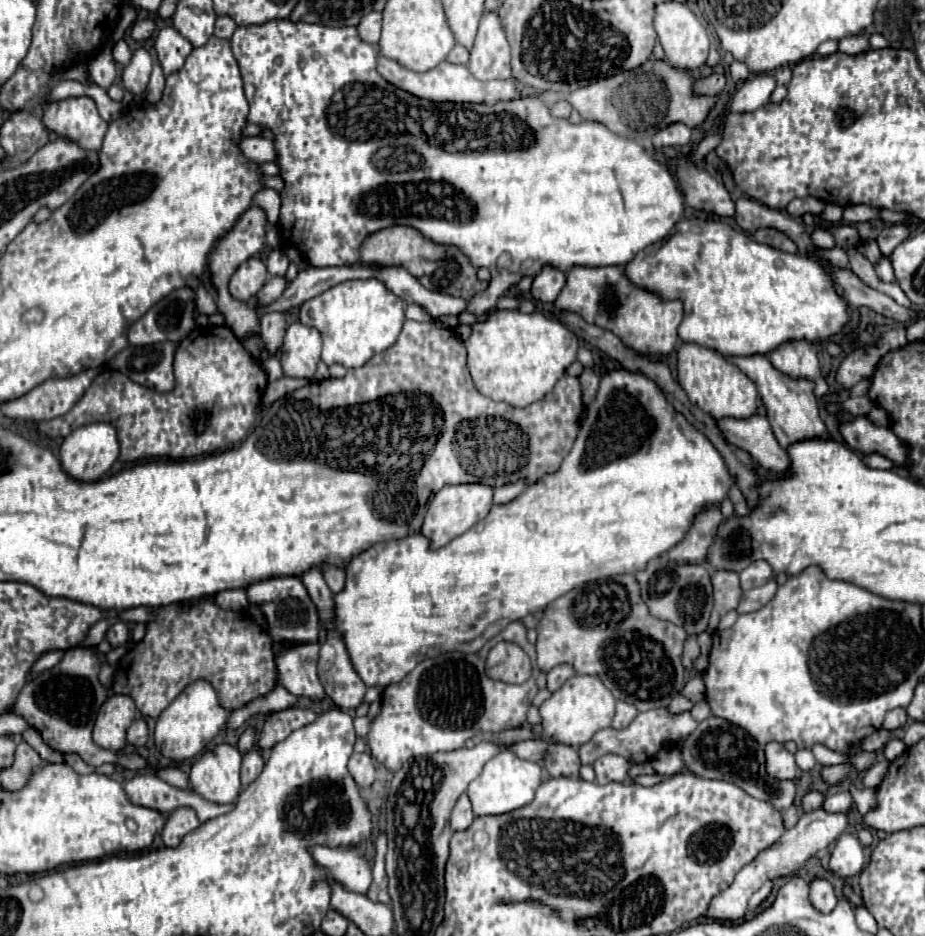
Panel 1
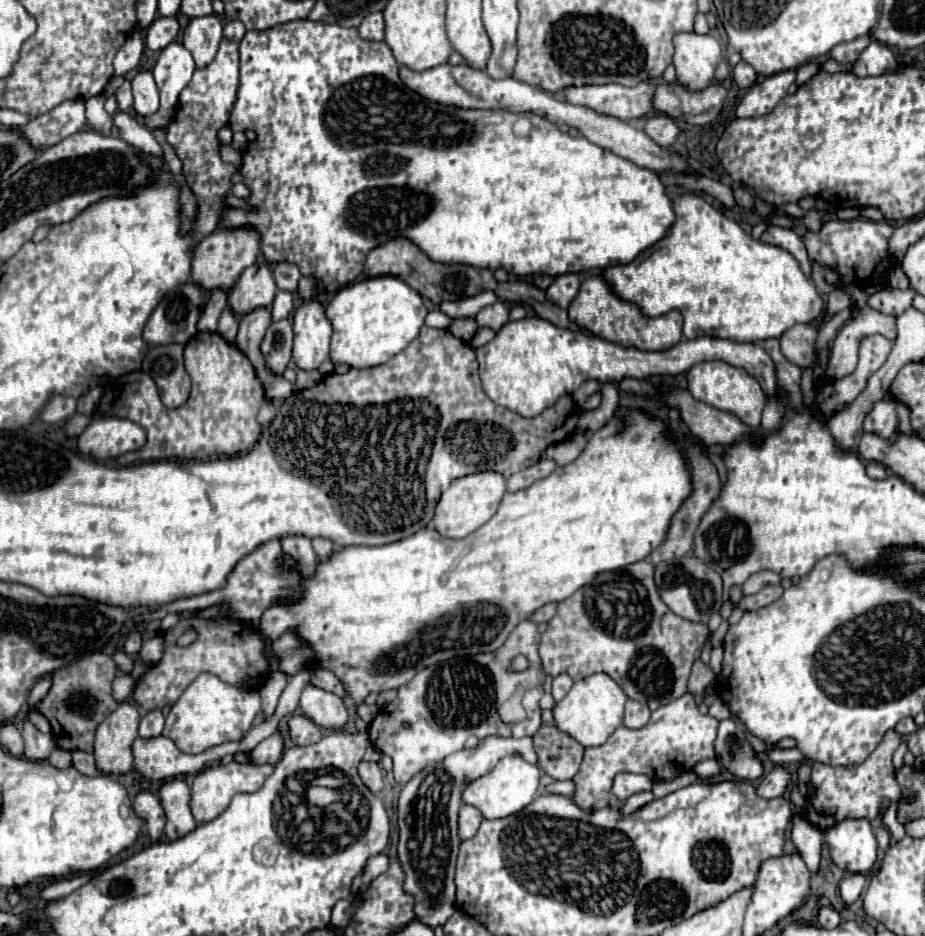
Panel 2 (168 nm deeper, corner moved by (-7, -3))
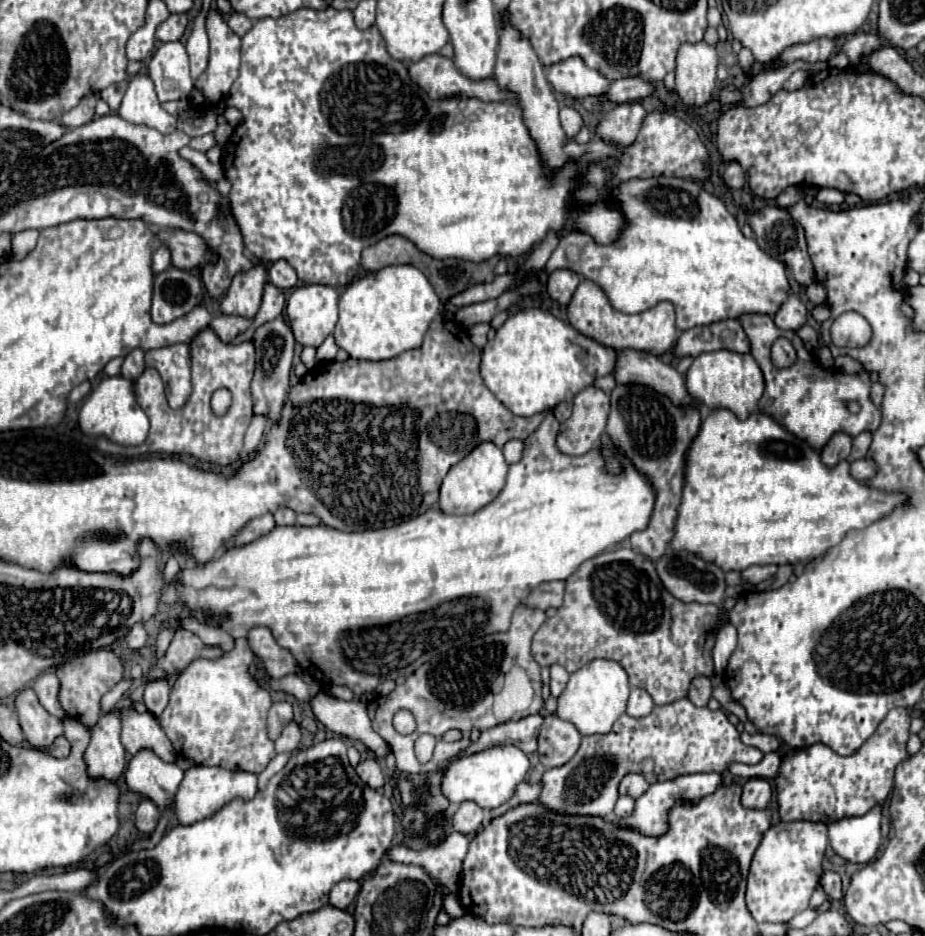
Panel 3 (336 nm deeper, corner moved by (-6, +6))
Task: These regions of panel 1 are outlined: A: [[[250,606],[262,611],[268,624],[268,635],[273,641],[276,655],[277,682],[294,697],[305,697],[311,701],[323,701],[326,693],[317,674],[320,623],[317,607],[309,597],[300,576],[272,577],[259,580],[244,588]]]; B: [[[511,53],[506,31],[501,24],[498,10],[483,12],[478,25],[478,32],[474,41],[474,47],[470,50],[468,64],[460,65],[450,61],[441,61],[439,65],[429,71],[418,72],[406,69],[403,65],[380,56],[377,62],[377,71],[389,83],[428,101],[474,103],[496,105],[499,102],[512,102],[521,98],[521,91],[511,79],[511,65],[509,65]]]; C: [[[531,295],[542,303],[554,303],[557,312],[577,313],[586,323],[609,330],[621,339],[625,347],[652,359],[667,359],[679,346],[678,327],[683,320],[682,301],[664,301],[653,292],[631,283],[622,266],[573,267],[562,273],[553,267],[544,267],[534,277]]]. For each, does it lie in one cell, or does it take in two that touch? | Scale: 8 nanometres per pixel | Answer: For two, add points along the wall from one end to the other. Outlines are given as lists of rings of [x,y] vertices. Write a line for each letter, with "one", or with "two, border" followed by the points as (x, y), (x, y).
A: two, border (317, 643), (312, 642), (285, 647), (278, 653), (278, 656)
B: two, border (467, 64), (468, 70), (480, 80), (510, 79)
C: two, border (566, 273), (565, 284), (554, 302)

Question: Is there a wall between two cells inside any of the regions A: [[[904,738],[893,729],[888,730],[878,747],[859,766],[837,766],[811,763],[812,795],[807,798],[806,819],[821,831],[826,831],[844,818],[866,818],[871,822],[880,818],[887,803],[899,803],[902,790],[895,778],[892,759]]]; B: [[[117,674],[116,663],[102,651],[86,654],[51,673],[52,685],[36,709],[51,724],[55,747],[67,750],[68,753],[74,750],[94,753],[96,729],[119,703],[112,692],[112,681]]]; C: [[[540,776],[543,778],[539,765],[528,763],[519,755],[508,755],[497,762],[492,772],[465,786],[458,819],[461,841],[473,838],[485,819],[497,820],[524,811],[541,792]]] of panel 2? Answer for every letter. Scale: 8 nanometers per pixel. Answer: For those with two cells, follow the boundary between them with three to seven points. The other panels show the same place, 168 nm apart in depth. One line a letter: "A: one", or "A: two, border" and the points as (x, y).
A: one
B: one
C: two, border (463, 803), (473, 805), (485, 818)

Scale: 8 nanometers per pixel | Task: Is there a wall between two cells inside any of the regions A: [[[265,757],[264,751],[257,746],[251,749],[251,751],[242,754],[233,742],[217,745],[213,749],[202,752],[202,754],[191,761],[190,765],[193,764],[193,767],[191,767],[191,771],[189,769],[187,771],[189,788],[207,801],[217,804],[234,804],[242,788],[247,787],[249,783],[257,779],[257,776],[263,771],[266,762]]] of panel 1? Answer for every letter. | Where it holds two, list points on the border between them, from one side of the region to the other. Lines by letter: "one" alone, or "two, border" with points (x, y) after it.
A: two, border (242, 754), (239, 769), (242, 787)

